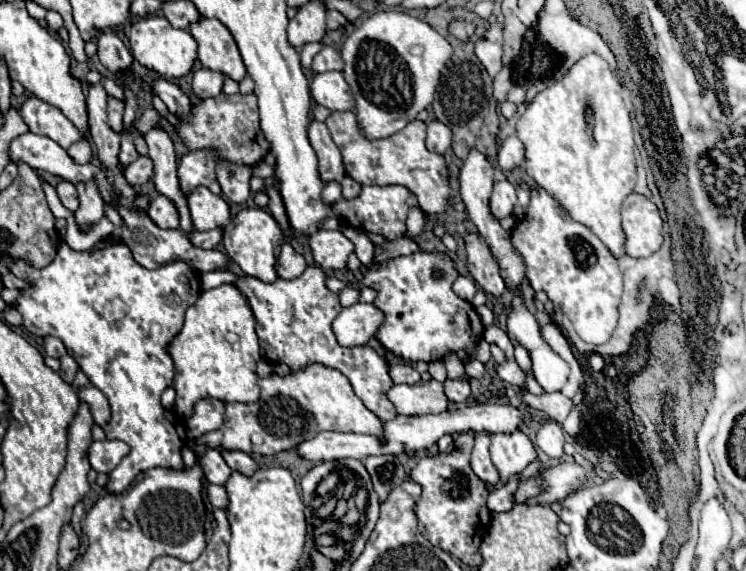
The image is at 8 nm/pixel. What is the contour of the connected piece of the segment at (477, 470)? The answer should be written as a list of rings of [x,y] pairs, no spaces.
[[[476,434],[476,436],[474,436],[474,448],[472,448],[472,456],[470,456],[470,466],[472,466],[474,474],[476,474],[482,482],[486,482],[486,484],[490,486],[490,484],[496,484],[498,472],[496,472],[494,464],[490,462],[488,446],[490,446],[488,434]]]

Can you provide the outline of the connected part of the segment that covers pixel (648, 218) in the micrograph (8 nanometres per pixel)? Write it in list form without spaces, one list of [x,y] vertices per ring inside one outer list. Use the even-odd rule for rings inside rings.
[[[636,192],[622,204],[622,228],[626,234],[624,254],[630,258],[650,256],[662,246],[662,218],[658,208]]]

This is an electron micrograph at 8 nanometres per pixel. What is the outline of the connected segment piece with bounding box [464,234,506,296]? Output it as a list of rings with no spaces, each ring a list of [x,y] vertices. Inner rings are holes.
[[[466,234],[464,244],[468,270],[476,284],[492,296],[502,296],[506,292],[506,284],[500,276],[500,268],[496,268],[496,260],[492,260],[492,252],[488,252],[488,246],[478,238],[478,234]]]

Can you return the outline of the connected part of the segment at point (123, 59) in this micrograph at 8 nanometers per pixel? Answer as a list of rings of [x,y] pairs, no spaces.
[[[102,32],[96,38],[98,44],[98,58],[102,66],[106,66],[110,72],[120,72],[132,64],[132,54],[124,46],[124,42],[114,32]]]

